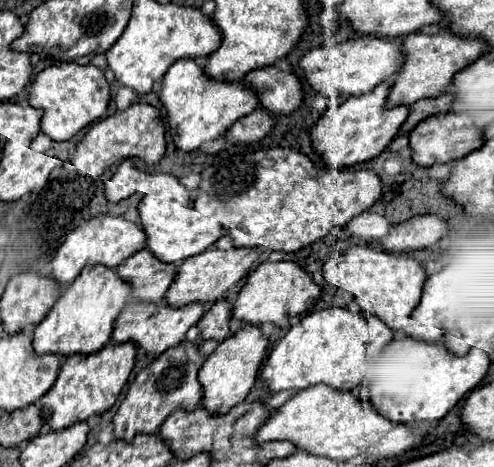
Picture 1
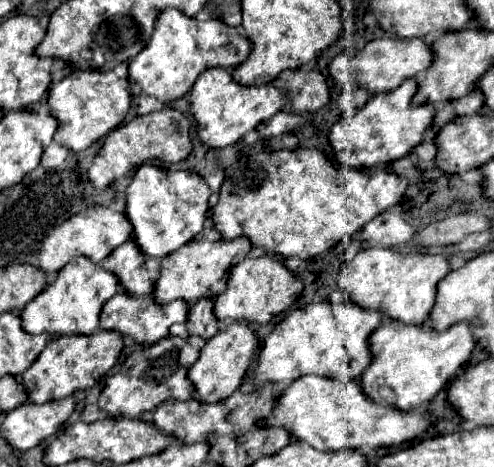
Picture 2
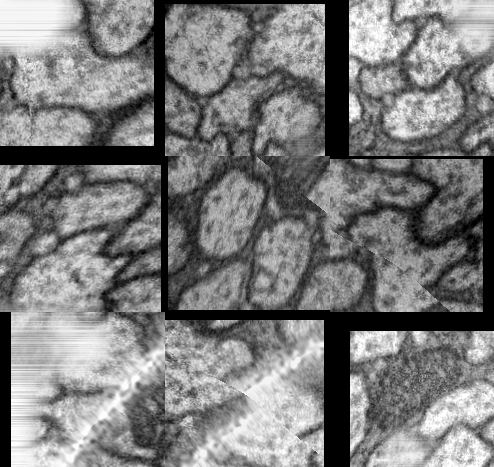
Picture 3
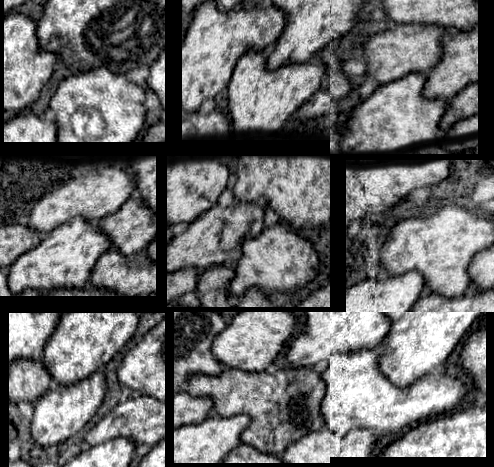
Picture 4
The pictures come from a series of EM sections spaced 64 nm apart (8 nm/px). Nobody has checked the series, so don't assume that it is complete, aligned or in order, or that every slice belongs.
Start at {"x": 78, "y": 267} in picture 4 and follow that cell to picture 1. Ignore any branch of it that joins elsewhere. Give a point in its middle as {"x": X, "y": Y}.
{"x": 84, "y": 318}

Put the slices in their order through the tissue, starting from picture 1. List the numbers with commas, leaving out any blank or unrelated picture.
1, 2, 4, 3

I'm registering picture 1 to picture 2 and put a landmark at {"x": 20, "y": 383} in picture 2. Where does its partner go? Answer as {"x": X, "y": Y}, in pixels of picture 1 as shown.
{"x": 44, "y": 407}

